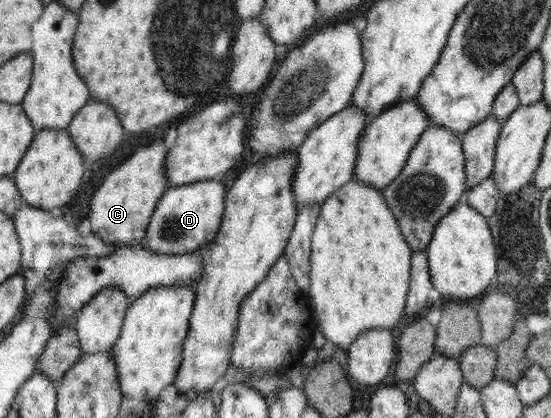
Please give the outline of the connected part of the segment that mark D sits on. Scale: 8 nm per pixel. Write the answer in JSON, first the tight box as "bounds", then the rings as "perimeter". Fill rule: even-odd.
{"bounds":[145,178,225,255],"perimeter":[[[220,178],[195,181],[185,185],[171,185],[159,198],[158,207],[145,233],[145,244],[153,254],[185,255],[203,251],[215,241],[225,211],[225,186]]]}

